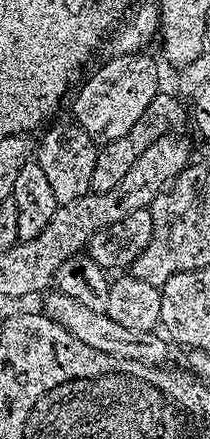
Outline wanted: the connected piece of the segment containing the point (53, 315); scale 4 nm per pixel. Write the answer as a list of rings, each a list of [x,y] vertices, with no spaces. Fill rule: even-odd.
[[[53,290],[50,292],[52,293],[45,300],[43,312],[56,323],[65,326],[77,339],[82,339],[91,348],[120,358],[146,362],[149,365],[161,364],[166,361],[164,358],[169,354],[170,343],[160,333],[151,330],[123,328],[123,324],[115,324],[115,320],[111,320],[106,313],[92,312],[91,308],[84,307],[83,304],[72,300],[71,296],[67,296],[61,291]]]

